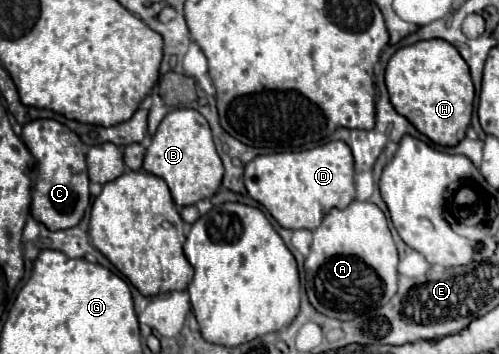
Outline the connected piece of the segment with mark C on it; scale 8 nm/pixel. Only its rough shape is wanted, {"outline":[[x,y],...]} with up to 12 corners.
{"outline":[[56,120],[28,122],[38,162],[30,216],[52,232],[90,206],[88,146]]}

